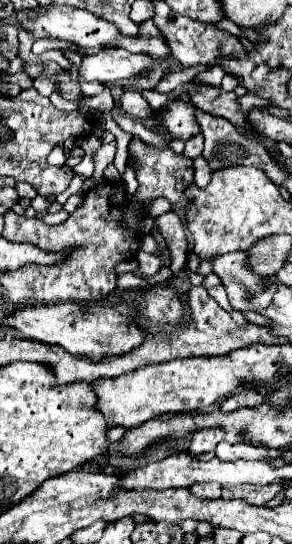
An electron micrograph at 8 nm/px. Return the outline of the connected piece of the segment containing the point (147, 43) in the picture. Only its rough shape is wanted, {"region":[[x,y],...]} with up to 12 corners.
{"region":[[153,21],[139,23],[137,37],[119,37],[117,47],[167,59],[165,39]]}

